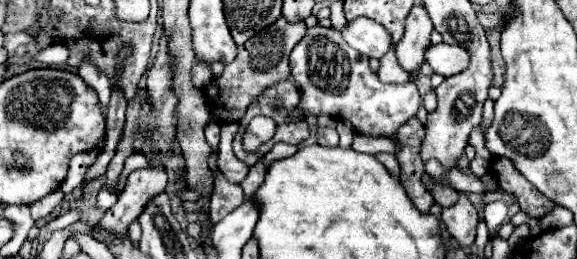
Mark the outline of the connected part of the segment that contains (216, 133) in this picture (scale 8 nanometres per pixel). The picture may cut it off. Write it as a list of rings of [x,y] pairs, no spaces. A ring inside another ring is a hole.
[[[210,121],[206,125],[206,141],[208,141],[208,145],[212,149],[216,149],[218,147],[218,139],[220,139],[220,125],[214,123],[214,121]]]

